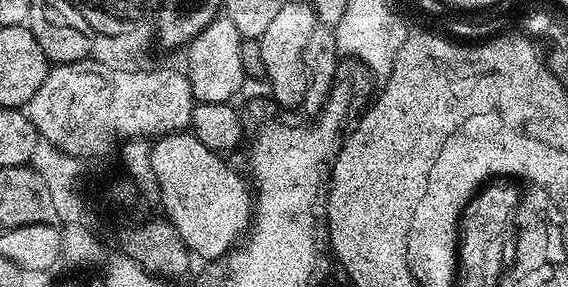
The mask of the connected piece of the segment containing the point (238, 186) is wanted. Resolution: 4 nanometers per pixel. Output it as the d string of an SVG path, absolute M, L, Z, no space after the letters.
M192 133L160 136L152 144L150 159L161 190L164 218L175 225L190 252L208 261L230 251L251 223L251 191L246 180L244 183L218 152L207 149Z

